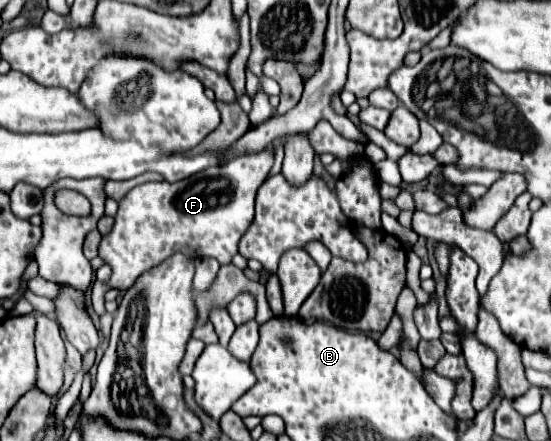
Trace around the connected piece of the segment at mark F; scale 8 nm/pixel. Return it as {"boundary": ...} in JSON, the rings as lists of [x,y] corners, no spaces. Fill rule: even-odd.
{"boundary":[[[281,136],[253,156],[239,156],[225,166],[211,166],[209,170],[201,170],[201,174],[193,174],[175,184],[159,181],[135,186],[119,202],[115,226],[103,236],[99,246],[99,256],[113,268],[113,276],[109,282],[93,284],[95,314],[105,314],[103,296],[107,290],[127,290],[141,272],[151,270],[175,252],[181,252],[187,258],[211,256],[219,264],[231,264],[241,236],[253,222],[255,194],[273,168],[275,148],[287,140],[289,136]]]}

